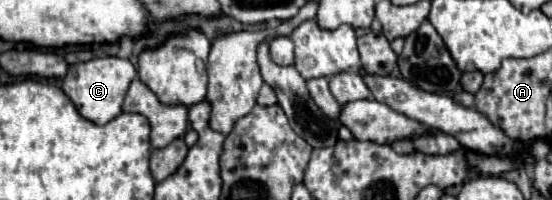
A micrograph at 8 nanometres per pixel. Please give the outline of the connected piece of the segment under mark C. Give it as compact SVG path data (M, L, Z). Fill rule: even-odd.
M103 56L93 58L89 62L79 62L69 66L67 76L63 78L63 92L71 98L79 114L95 124L107 124L117 118L123 110L123 98L127 94L129 84L137 78L137 68L123 58L117 56Z

